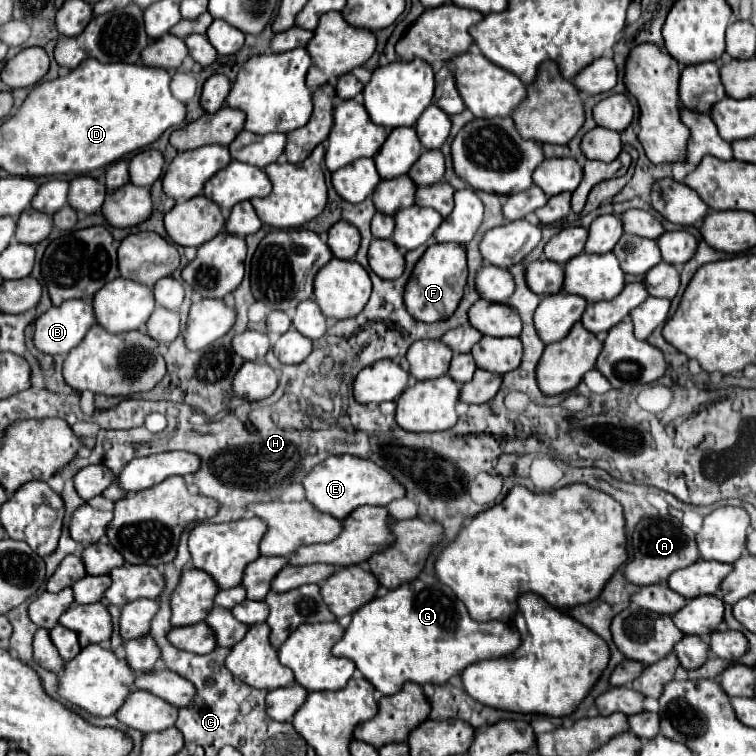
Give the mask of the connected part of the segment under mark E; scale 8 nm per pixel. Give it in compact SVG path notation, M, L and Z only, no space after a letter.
M353 455L329 457L323 463L315 465L303 479L307 501L321 513L329 513L335 519L345 519L353 509L361 505L381 505L385 507L393 499L405 497L405 489L393 479L391 473L377 467L373 461L359 459Z

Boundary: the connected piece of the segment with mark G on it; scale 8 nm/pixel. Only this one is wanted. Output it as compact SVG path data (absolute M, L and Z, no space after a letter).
M415 579L359 607L331 651L335 657L351 659L381 695L393 695L405 681L419 685L445 683L449 677L459 675L467 665L481 659L503 657L515 651L519 643L521 637L509 623L473 621L467 607L449 587L437 581L427 585L421 579Z

